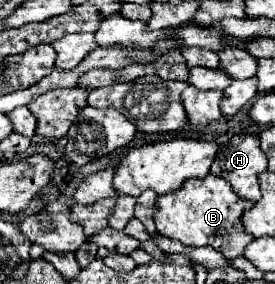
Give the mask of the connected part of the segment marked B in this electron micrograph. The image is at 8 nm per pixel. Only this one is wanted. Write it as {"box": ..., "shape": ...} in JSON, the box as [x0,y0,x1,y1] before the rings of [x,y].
{"box":[155,173,255,259],"shape":[[[209,173],[205,179],[189,179],[183,185],[183,189],[175,193],[159,195],[155,225],[163,237],[177,239],[183,245],[193,245],[193,247],[209,245],[227,259],[235,259],[241,257],[243,249],[255,239],[245,231],[241,221],[243,211],[249,207],[251,201],[239,197],[225,179]]]}

